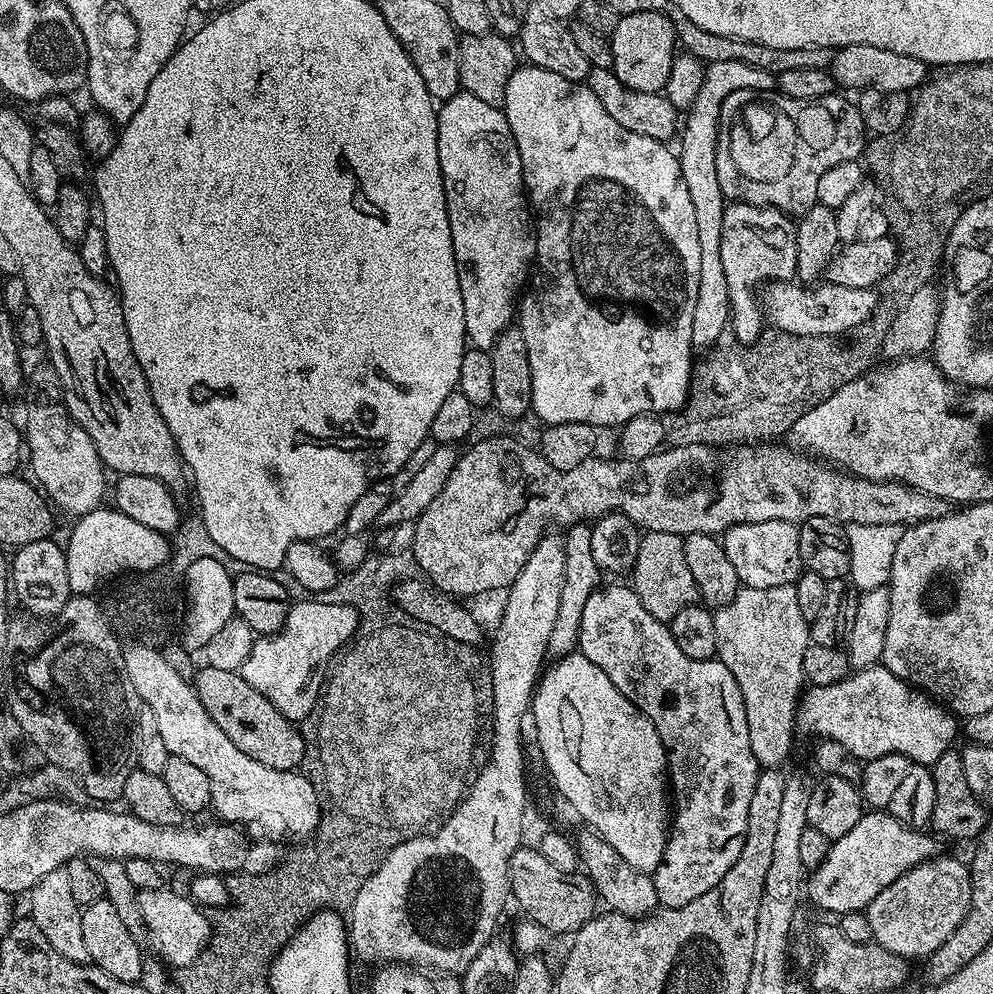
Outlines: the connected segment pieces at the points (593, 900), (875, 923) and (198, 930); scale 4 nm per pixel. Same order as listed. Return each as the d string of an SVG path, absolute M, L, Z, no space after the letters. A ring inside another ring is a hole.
M521 846L508 859L508 887L514 904L516 900L517 906L528 915L525 917L531 923L543 928L545 933L548 934L552 934L552 932L574 934L587 920L592 919L598 912L598 908L596 908L596 906L598 907L598 897L595 886L588 877L579 871L563 872L556 869L555 866L550 866L550 862L546 862L544 855L535 847L527 848L527 846Z
M937 854L886 886L878 898L868 903L866 913L875 943L895 956L927 958L952 937L971 907L972 879L968 864L952 856Z
M161 886L156 889L146 889L139 893L140 909L144 925L148 931L150 944L156 947L156 952L165 960L172 964L173 969L185 968L196 963L208 942L212 938L212 926L209 917L204 917L196 900L187 895L179 896L176 892L171 892L168 886Z

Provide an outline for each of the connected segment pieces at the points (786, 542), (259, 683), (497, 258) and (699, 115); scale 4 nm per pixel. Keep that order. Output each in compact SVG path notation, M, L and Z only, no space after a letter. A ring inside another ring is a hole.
M785 520L774 522L750 522L727 528L722 533L722 543L726 558L734 565L734 574L738 574L741 585L745 588L769 588L795 584L800 573L805 571L804 563L798 550L797 525Z
M299 599L289 607L286 622L279 631L261 635L253 641L252 652L258 660L260 656L260 666L247 667L244 677L286 719L303 722L316 709L330 661L355 636L359 626L359 614L348 604Z
M463 90L456 92L439 105L436 114L436 125L438 126L438 162L442 170L442 182L446 190L446 210L450 218L450 238L454 242L454 258L458 266L458 286L462 286L462 306L466 326L464 334L467 343L474 348L490 350L498 338L513 323L518 312L518 301L522 296L522 289L529 279L530 271L536 258L536 234L534 231L534 216L530 211L530 201L524 187L524 171L522 170L522 158L518 154L518 146L514 142L514 134L510 130L510 122L504 117L500 108L490 106L490 102L482 102L482 98L474 98L474 94Z
M714 62L703 69L700 89L692 100L688 121L683 121L682 135L679 137L680 169L682 182L690 190L690 202L694 202L694 218L698 225L698 247L702 254L702 266L698 269L698 302L694 302L694 326L692 343L697 349L711 349L712 345L725 335L730 324L732 307L730 290L726 286L726 274L722 271L722 214L726 201L722 186L718 186L718 166L716 165L716 137L712 135L718 128L718 113L722 102L738 90L771 92L776 88L776 76L766 70L754 70L746 62Z

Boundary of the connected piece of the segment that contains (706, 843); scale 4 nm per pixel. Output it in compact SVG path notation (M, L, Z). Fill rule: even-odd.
M627 583L624 584L612 584L609 588L601 586L590 594L590 599L586 601L586 606L582 610L578 650L583 656L590 658L590 662L594 662L594 666L602 669L606 678L610 678L610 682L614 682L614 686L618 686L618 690L622 690L622 694L626 694L626 698L630 698L630 702L634 702L634 706L643 710L646 718L650 718L654 722L654 726L658 730L658 738L662 738L664 753L668 756L668 774L670 792L674 797L674 815L670 820L668 844L664 847L664 857L662 862L658 862L656 871L651 873L651 877L659 903L666 908L677 908L686 906L686 902L694 902L694 898L702 898L702 894L706 894L706 890L718 886L718 882L722 882L726 870L730 870L730 866L734 866L734 862L738 862L738 854L742 854L742 842L746 842L746 826L750 818L750 798L754 798L754 786L758 782L762 769L760 763L754 758L754 750L750 750L750 726L746 726L746 706L742 702L742 690L738 690L738 682L734 678L734 674L730 674L730 670L726 670L726 666L718 658L711 660L686 658L686 654L682 654L682 650L678 650L678 642L674 642L671 627L665 621L654 618L654 614L650 614L650 610L646 610L646 606L642 606L635 588Z

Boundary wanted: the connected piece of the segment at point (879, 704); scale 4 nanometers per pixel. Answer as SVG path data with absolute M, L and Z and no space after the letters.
M878 663L853 671L830 686L809 687L796 706L796 732L809 732L815 738L838 742L850 755L864 762L897 752L908 757L913 764L930 766L955 745L952 743L956 740L956 732L958 736L958 720L943 704L919 688L909 687L883 663Z

